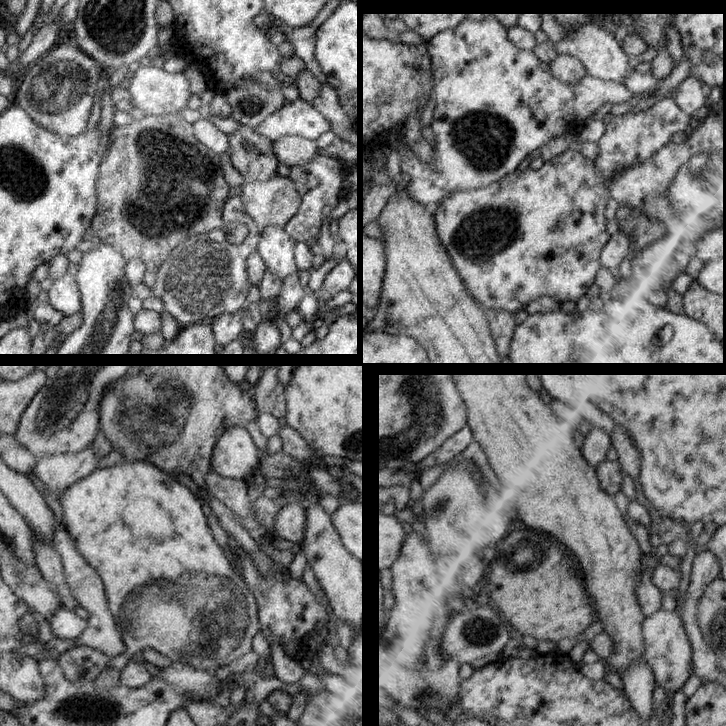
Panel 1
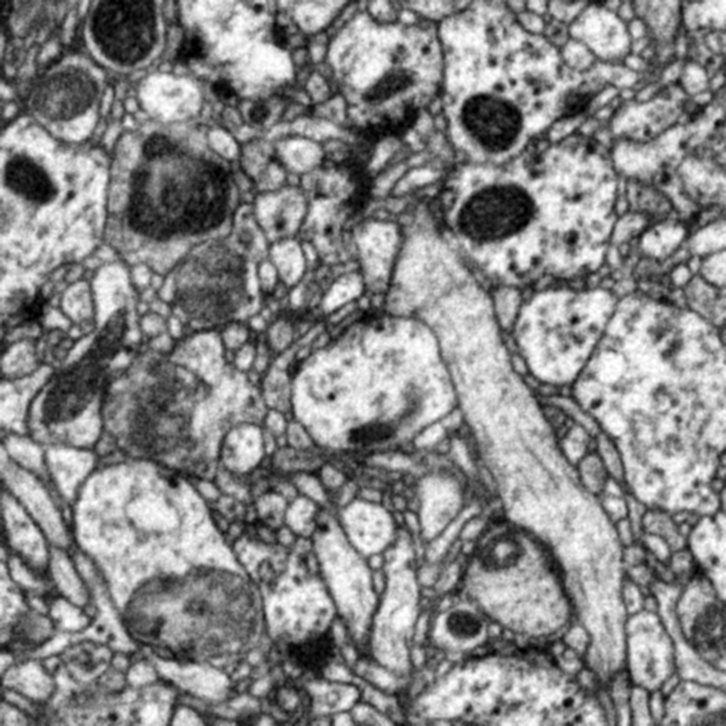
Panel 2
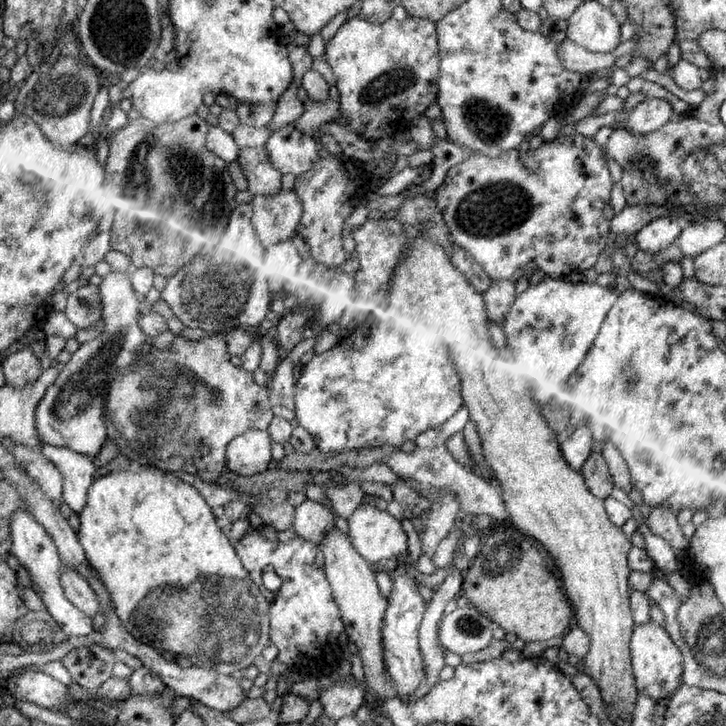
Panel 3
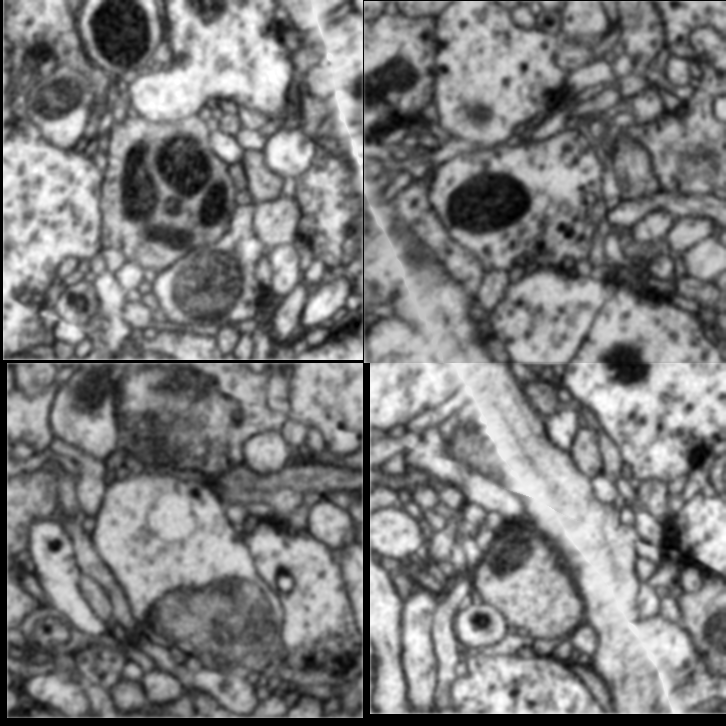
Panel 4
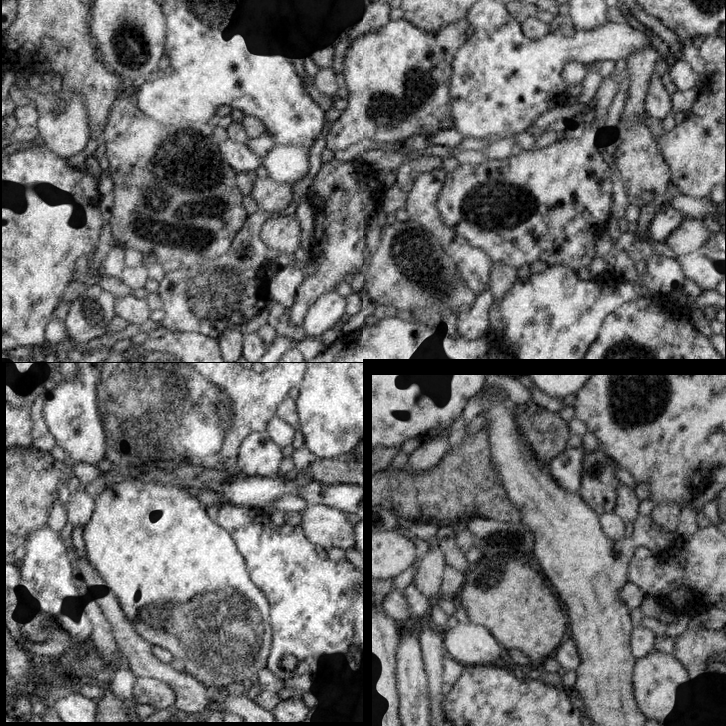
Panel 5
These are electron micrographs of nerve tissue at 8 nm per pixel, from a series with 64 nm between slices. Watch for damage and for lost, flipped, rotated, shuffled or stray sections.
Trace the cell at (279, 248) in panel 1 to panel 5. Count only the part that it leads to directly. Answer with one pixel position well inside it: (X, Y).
(284, 285)

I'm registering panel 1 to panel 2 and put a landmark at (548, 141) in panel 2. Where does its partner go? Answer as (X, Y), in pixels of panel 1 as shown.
(540, 159)

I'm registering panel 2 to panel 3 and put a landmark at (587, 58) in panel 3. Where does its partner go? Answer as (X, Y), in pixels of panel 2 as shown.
(592, 60)

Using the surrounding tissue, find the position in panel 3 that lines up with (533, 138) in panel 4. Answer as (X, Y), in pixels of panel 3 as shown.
(539, 144)

